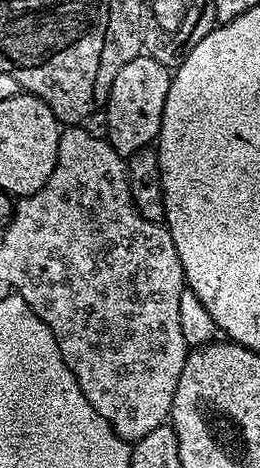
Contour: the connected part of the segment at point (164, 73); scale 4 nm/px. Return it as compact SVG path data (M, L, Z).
M143 52L129 60L113 79L113 88L107 97L107 141L119 154L129 156L138 150L148 149L158 139L165 100L169 96L172 71Z

